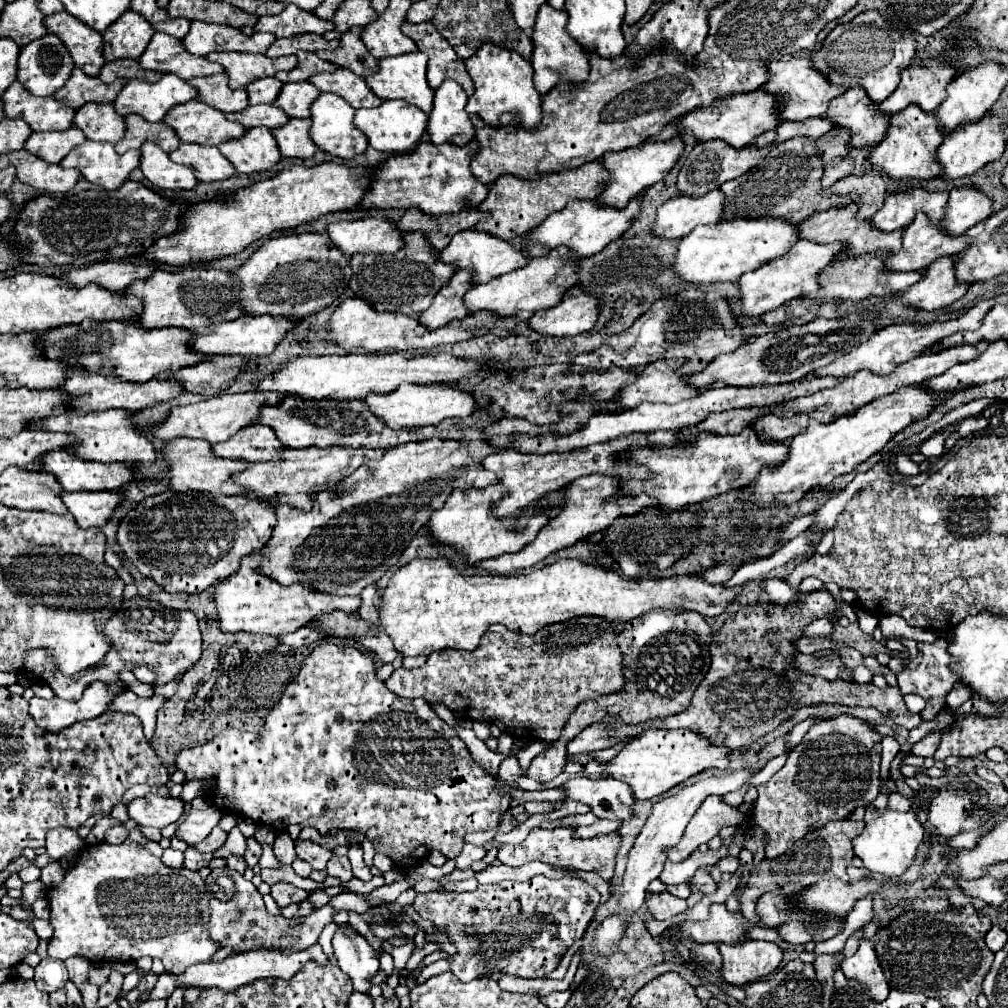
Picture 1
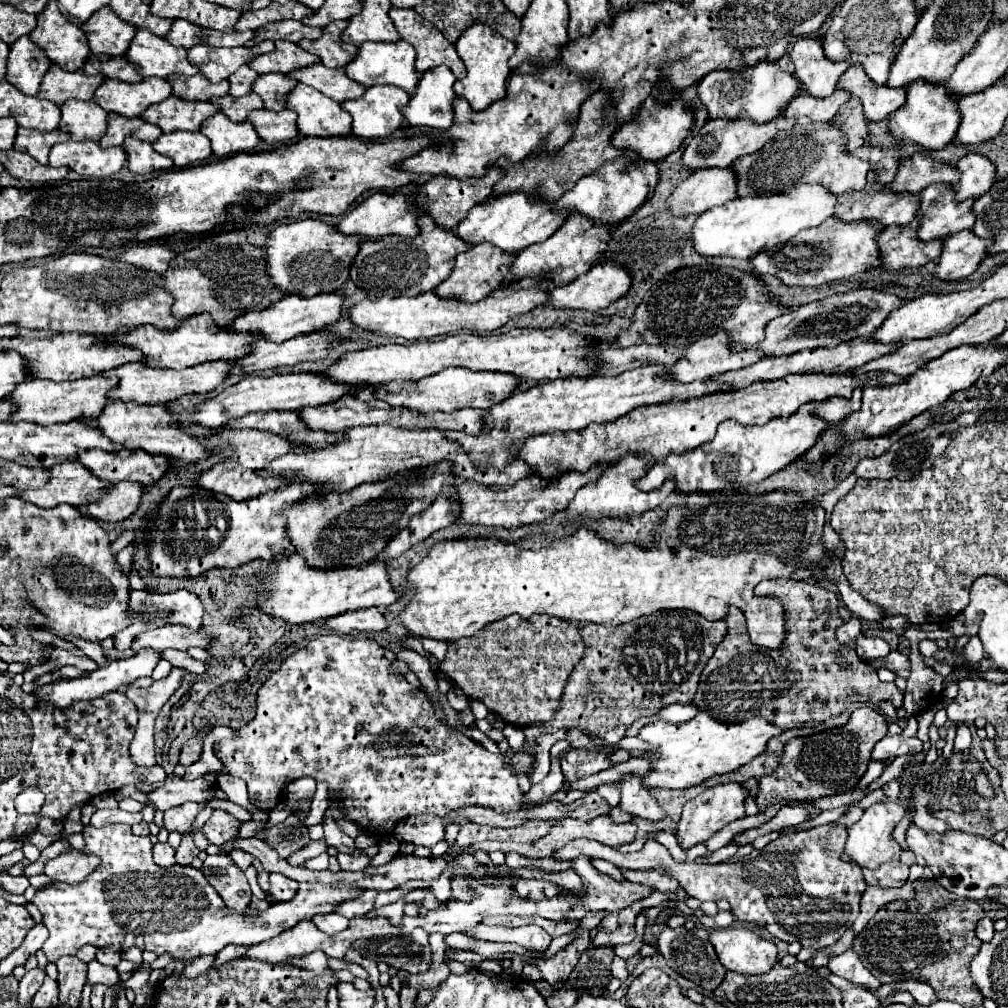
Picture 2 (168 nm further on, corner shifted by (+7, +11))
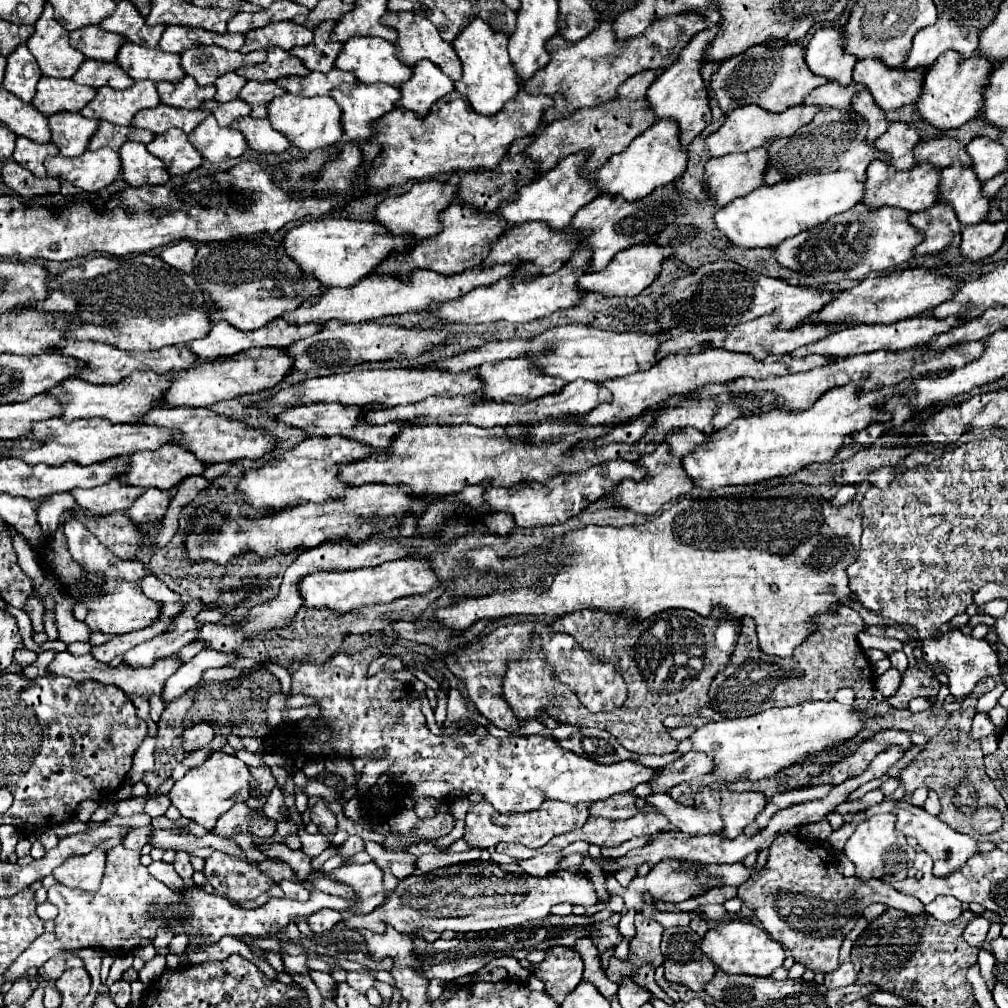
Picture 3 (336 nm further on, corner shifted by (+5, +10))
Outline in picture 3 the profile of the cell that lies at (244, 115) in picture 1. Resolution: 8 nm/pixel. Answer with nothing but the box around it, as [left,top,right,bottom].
[212,98,250,126]

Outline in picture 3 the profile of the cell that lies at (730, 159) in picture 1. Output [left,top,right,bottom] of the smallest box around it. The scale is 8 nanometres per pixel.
[706,104,818,158]

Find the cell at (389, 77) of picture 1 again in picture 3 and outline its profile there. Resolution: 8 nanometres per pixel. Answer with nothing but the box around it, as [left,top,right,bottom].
[336,38,412,86]

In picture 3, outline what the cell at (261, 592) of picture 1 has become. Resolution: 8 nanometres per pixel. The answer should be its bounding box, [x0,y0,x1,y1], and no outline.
[298,558,436,614]

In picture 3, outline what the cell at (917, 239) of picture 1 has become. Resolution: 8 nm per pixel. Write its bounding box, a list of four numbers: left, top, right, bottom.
[938,164,988,226]

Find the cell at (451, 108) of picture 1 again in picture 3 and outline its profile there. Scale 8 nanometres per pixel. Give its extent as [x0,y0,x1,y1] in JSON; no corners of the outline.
[398,60,454,116]

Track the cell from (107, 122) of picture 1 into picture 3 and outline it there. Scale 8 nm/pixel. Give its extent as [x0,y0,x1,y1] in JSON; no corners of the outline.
[50,112,100,156]

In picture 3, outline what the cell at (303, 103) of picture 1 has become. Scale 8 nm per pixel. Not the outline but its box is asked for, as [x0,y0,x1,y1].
[238,80,286,118]

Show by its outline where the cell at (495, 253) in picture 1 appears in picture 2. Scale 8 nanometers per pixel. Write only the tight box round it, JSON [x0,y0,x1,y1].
[456,191,566,253]

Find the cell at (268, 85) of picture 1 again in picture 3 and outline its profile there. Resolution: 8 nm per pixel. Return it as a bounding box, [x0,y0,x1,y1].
[214,72,246,102]

